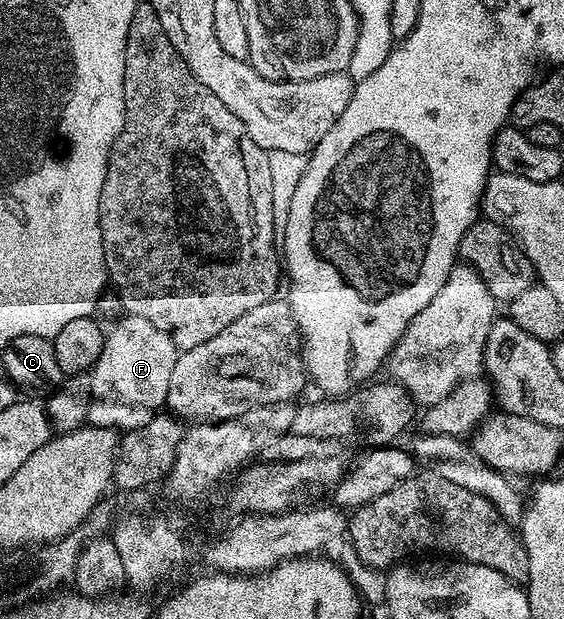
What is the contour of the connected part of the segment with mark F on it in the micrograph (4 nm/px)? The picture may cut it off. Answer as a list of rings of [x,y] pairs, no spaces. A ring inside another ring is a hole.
[[[134,313],[121,315],[117,322],[105,335],[103,355],[91,370],[91,407],[89,408],[88,424],[94,429],[115,429],[128,431],[135,427],[143,427],[147,422],[157,416],[159,410],[165,405],[167,387],[171,387],[171,371],[175,367],[178,350],[175,343],[159,327],[152,325],[148,319],[139,319]]]

